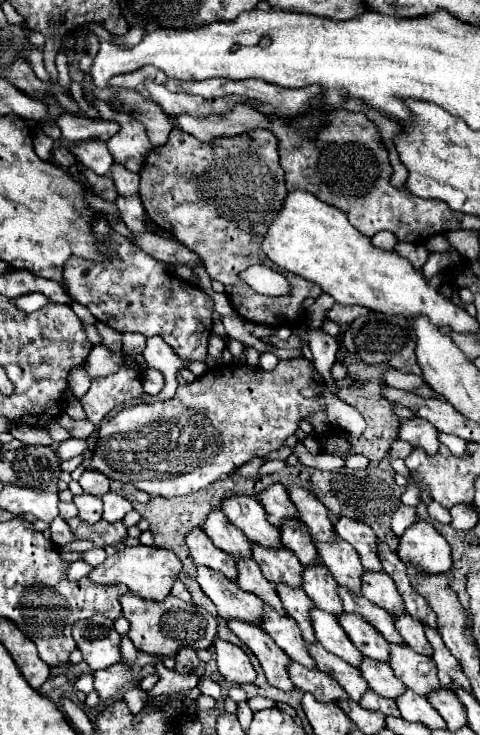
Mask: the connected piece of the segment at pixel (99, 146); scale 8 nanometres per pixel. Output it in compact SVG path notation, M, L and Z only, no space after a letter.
M84 140L70 148L70 152L92 172L96 174L108 174L112 166L112 156L106 148L104 140Z

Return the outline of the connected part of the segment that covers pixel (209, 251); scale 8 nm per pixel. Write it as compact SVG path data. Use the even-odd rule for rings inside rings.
M174 128L170 132L168 142L152 148L150 154L146 156L142 170L140 170L138 194L142 198L148 218L162 230L170 232L178 242L192 248L204 262L210 278L220 280L226 286L228 300L232 302L238 316L254 324L264 324L272 328L278 328L278 326L296 328L304 320L306 312L300 308L300 304L308 296L316 298L320 294L320 286L292 272L286 272L286 270L282 272L260 250L260 242L266 236L268 226L272 224L274 216L282 210L284 198L288 196L288 190L284 186L284 170L280 168L280 162L278 162L278 144L276 144L276 138L268 130L256 130L238 138L220 138L220 140L200 142L192 138L188 132ZM252 264L264 264L282 272L290 284L290 296L272 298L272 296L256 294L244 280L240 280L240 272L244 272Z

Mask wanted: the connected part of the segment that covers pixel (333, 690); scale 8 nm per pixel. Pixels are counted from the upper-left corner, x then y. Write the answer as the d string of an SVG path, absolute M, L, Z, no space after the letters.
M292 662L288 672L296 688L300 688L302 692L310 692L318 702L336 704L338 700L348 700L348 694L340 688L340 684L336 684L336 680L332 676L326 676L322 670L308 670Z

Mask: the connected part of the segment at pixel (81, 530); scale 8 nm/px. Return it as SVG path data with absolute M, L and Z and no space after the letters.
M72 518L68 520L68 526L72 528L72 534L78 540L92 540L98 548L106 548L106 546L118 548L128 538L128 528L124 526L124 522L100 520L96 524L86 524L80 518Z

